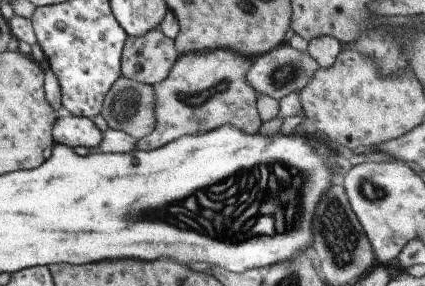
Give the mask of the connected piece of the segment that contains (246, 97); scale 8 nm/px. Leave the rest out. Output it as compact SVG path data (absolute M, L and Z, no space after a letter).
M232 49L204 50L181 55L169 77L154 86L157 94L157 125L152 134L139 139L136 150L151 151L168 145L169 142L184 135L202 134L225 124L238 126L252 134L258 133L263 123L258 114L258 106L256 106L256 100L260 94L247 79L247 74L253 68L253 64L254 59Z

